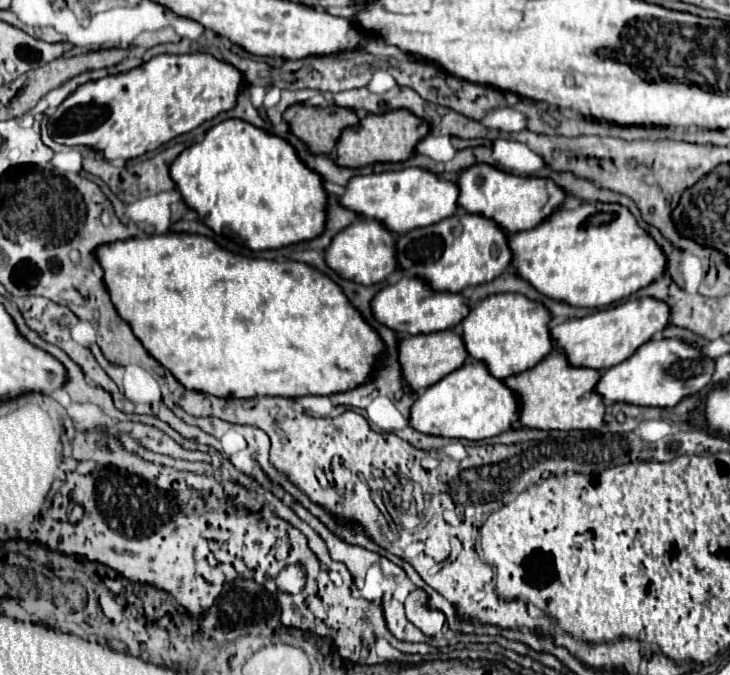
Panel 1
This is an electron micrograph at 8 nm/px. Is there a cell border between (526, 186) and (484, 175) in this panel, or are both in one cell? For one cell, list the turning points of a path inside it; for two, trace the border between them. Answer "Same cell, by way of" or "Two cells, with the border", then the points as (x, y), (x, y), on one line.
Same cell, by way of (525, 187), (511, 188)

